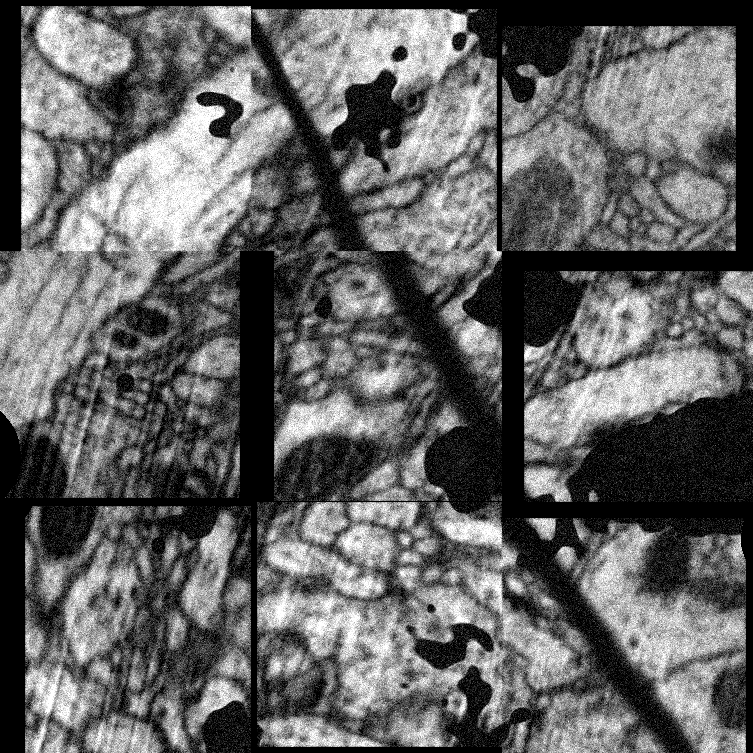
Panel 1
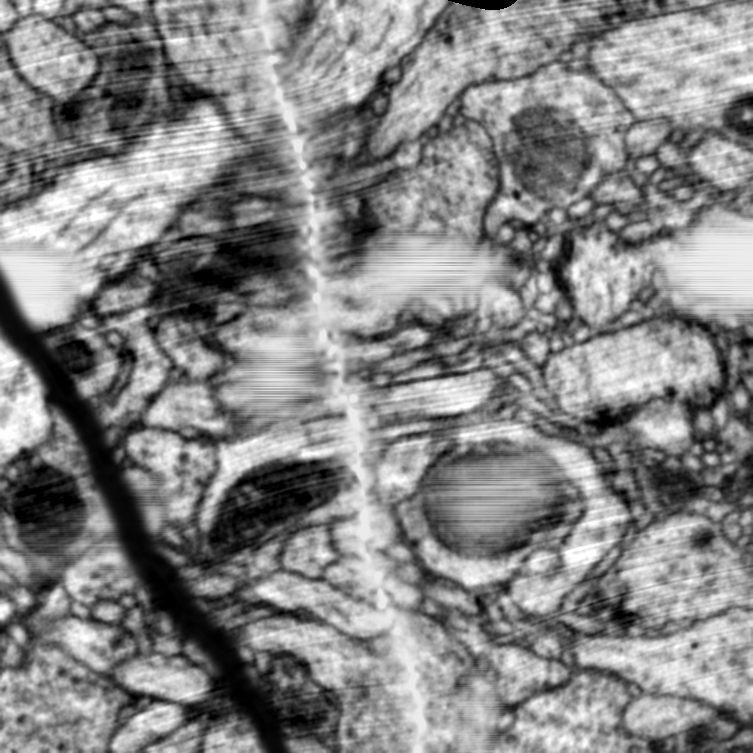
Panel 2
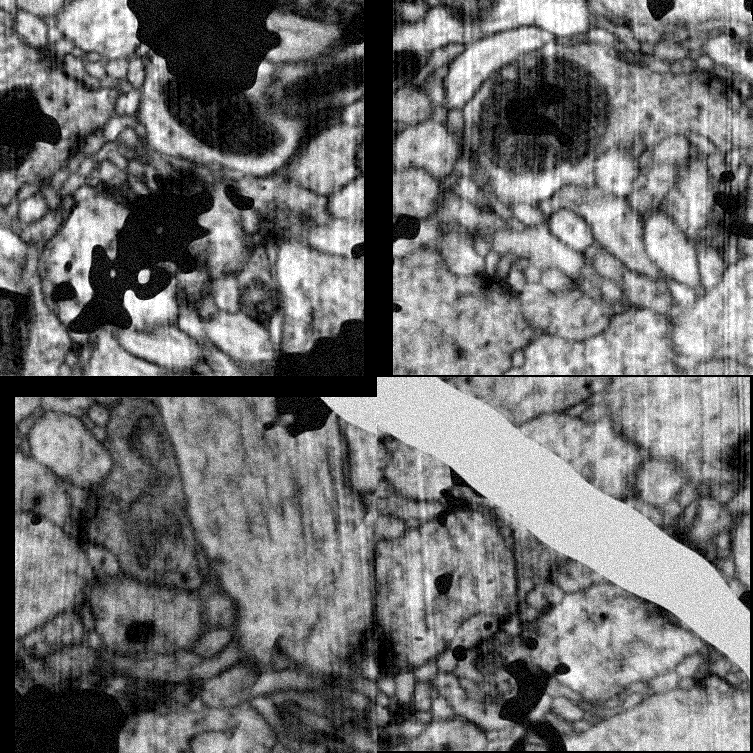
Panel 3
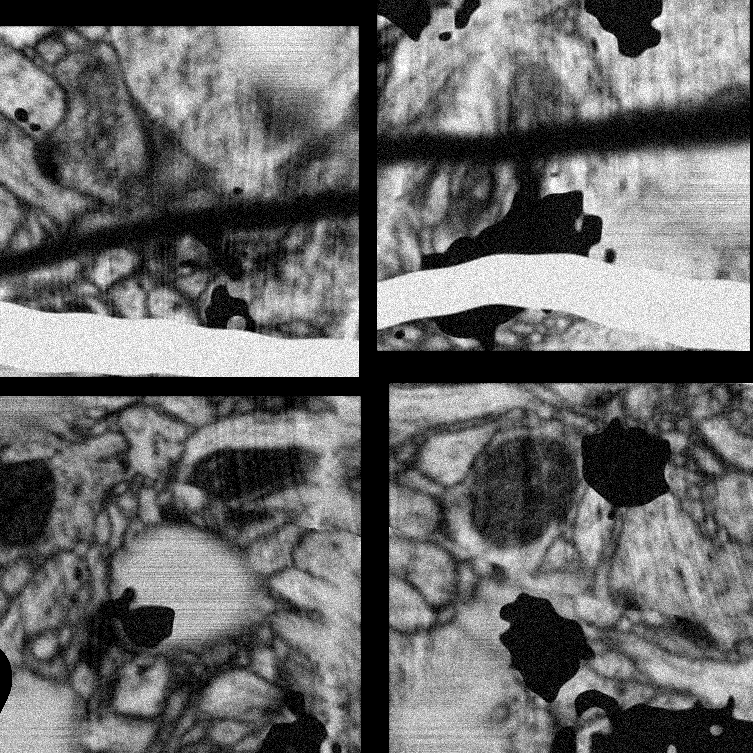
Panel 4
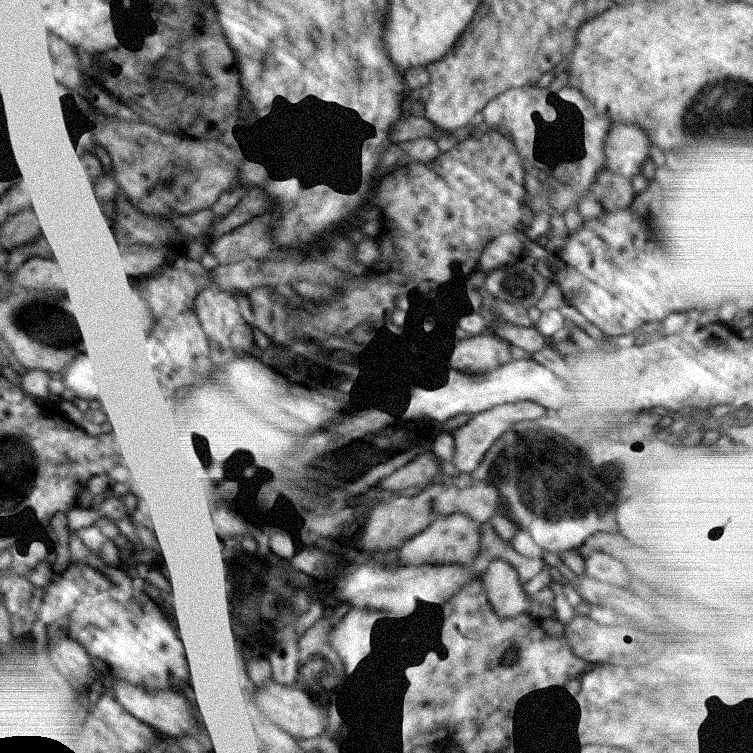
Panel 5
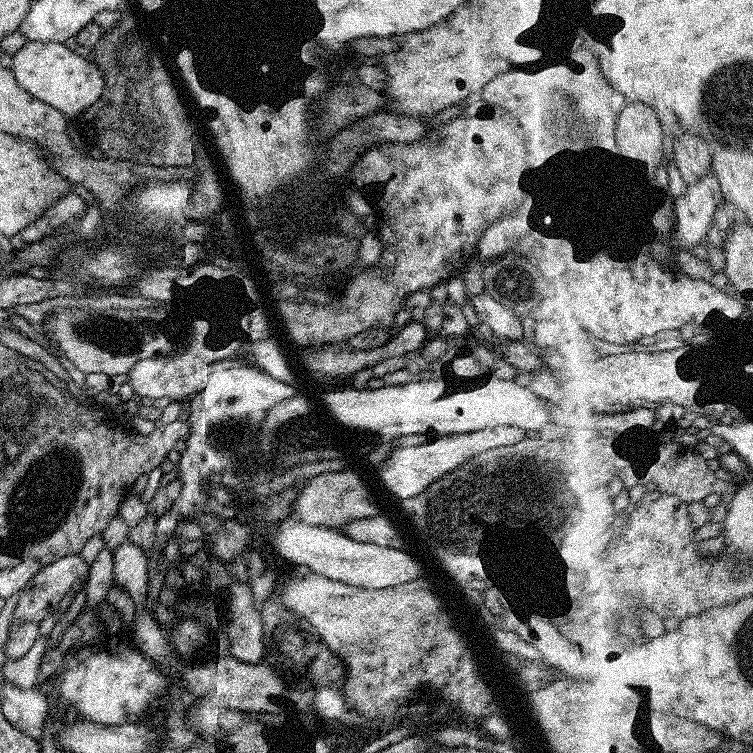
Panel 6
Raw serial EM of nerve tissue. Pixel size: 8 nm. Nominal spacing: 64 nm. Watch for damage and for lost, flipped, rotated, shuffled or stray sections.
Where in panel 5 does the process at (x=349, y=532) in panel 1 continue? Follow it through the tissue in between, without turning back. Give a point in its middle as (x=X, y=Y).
(x=452, y=539)

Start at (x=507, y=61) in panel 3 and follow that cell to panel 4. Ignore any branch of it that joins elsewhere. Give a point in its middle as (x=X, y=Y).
(x=447, y=459)

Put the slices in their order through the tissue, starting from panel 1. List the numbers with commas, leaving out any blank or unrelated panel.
1, 2, 4, 6, 5, 3

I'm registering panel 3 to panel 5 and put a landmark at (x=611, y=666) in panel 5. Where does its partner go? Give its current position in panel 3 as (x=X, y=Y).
(x=553, y=338)

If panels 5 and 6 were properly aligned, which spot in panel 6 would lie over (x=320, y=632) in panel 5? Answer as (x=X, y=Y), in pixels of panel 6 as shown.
(x=284, y=597)

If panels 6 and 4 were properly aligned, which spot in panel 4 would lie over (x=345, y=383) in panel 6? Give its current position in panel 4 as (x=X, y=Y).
(x=293, y=402)

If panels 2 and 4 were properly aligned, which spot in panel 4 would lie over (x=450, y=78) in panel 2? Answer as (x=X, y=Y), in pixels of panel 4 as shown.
(x=458, y=36)

